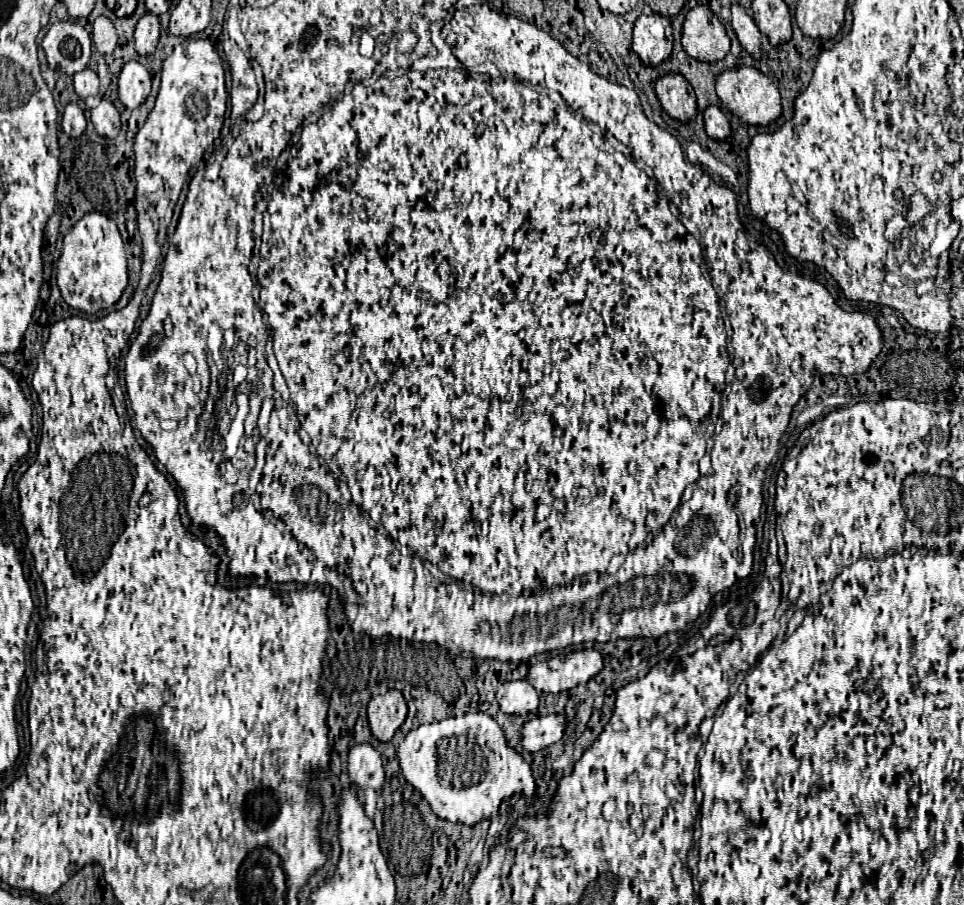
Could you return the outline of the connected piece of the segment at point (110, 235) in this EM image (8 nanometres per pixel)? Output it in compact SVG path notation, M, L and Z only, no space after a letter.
M86 213L62 241L62 255L56 263L56 279L64 301L80 313L98 313L112 307L128 285L126 251L118 227L106 215Z

